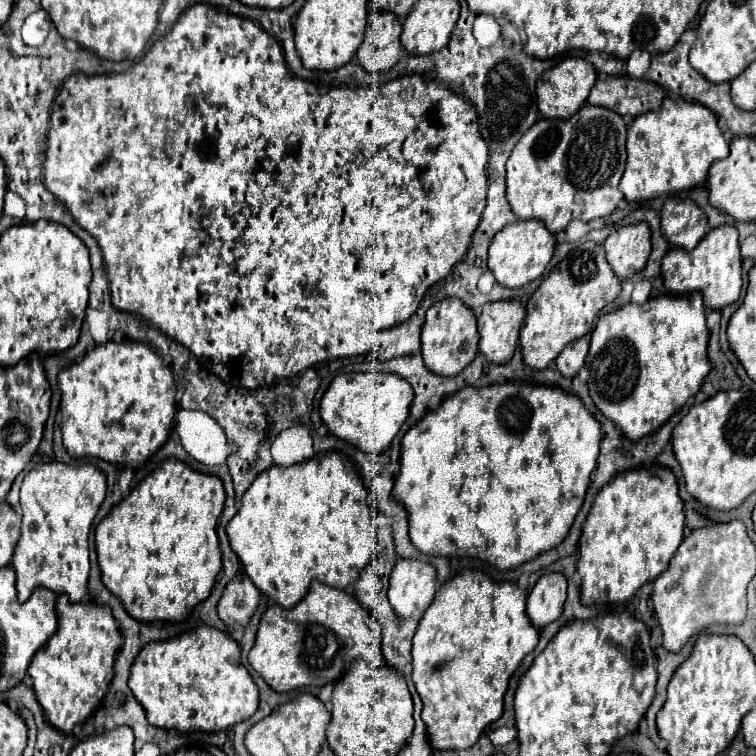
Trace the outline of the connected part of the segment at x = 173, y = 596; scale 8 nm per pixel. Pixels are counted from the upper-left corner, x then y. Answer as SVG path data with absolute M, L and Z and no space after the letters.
M167 459L163 461L149 477L145 477L131 493L129 497L125 497L119 505L115 505L109 515L97 525L95 529L95 545L97 545L97 557L99 557L99 567L101 567L101 575L103 575L103 583L105 587L117 595L121 601L123 601L123 607L125 611L139 619L139 621L181 621L189 615L189 611L205 601L217 581L217 575L221 573L223 565L221 565L221 547L219 547L219 539L217 539L217 519L223 511L223 503L225 503L225 489L223 489L223 483L219 477L215 475L207 475L207 473L199 473L199 471L193 471L189 465L185 465L183 461L177 461L177 459Z

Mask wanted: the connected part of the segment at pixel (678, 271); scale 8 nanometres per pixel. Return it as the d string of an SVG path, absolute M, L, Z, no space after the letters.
M729 225L715 227L701 239L701 243L693 251L683 251L683 249L667 251L661 263L661 277L667 293L687 295L693 291L701 291L705 307L709 309L723 309L735 303L739 299L743 285L737 229Z

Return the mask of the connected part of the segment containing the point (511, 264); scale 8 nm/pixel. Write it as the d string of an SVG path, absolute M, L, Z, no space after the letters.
M515 221L507 227L503 227L489 247L489 269L495 275L497 283L505 287L523 287L535 279L539 279L547 267L547 263L553 257L555 251L555 235L547 231L547 227L537 221Z

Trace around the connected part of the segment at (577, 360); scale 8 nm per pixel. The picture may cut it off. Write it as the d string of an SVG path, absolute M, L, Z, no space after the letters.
M581 337L581 339L569 343L559 353L559 357L555 359L559 373L563 377L575 377L579 373L579 369L583 367L587 353L589 353L589 341L587 341L587 337Z

